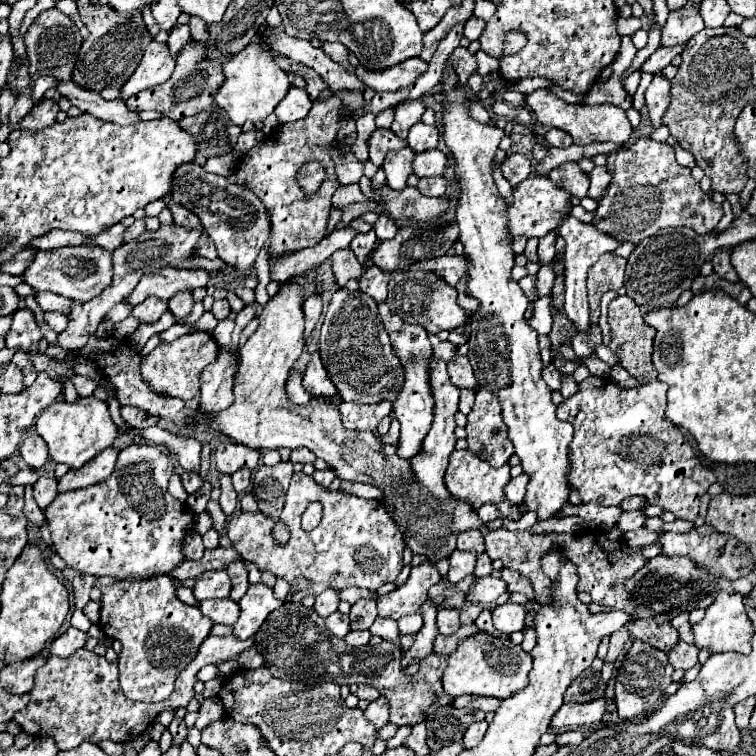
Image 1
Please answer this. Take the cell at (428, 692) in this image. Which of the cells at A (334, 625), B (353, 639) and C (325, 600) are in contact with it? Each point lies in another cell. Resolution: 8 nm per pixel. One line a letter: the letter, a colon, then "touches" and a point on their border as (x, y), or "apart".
A: touches (330, 630)
B: touches (354, 646)
C: touches (317, 613)

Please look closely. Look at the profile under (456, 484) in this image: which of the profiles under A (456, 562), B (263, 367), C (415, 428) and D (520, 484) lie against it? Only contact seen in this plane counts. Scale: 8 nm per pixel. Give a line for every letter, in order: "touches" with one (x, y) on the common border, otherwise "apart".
A: apart
B: touches (464, 501)
C: apart
D: touches (503, 488)

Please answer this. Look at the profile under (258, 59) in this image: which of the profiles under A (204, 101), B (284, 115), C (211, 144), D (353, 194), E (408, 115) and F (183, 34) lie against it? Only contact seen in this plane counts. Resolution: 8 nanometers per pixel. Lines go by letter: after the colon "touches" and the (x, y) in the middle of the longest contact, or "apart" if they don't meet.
A: touches (221, 83)
B: touches (282, 98)
C: touches (227, 114)
D: apart
E: apart
F: apart

